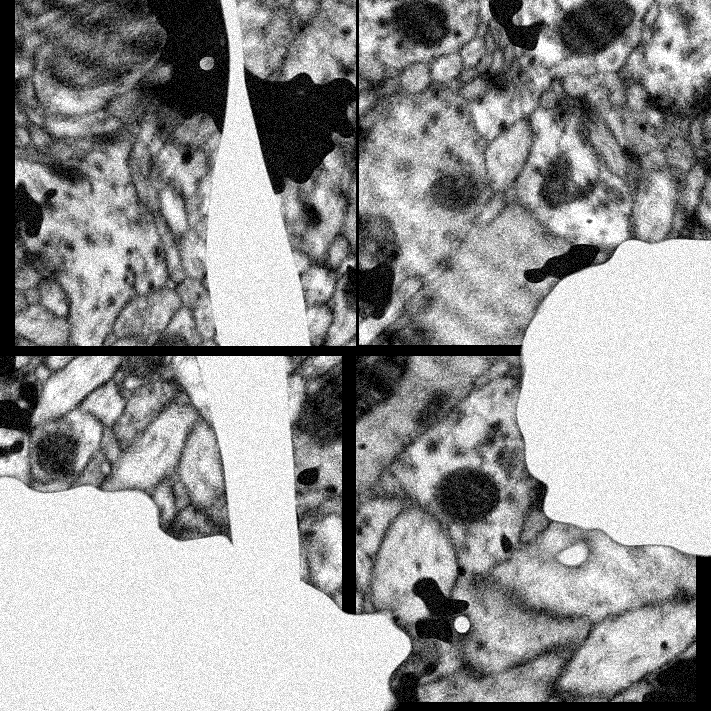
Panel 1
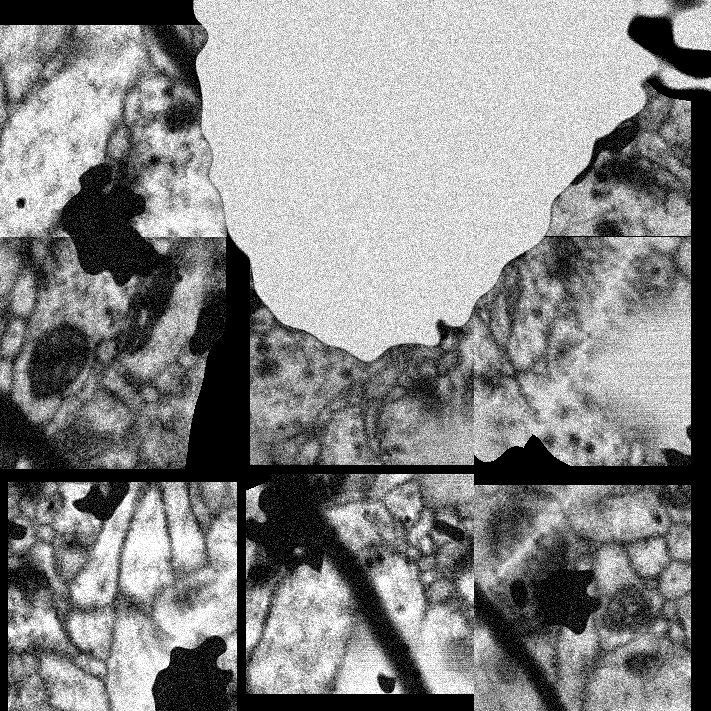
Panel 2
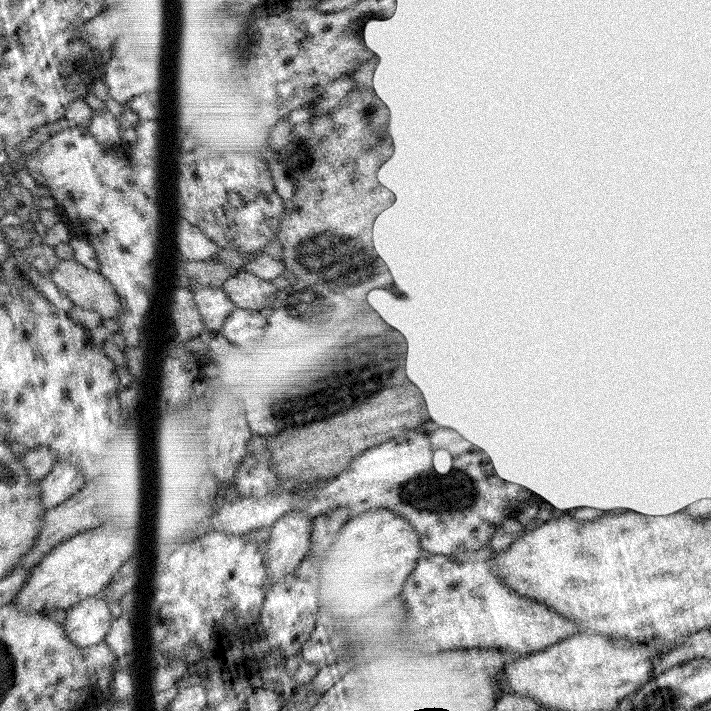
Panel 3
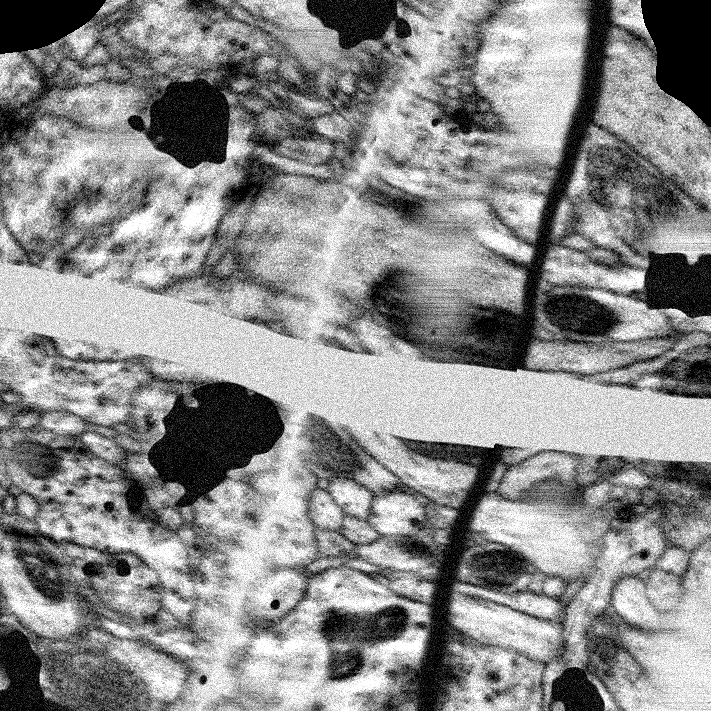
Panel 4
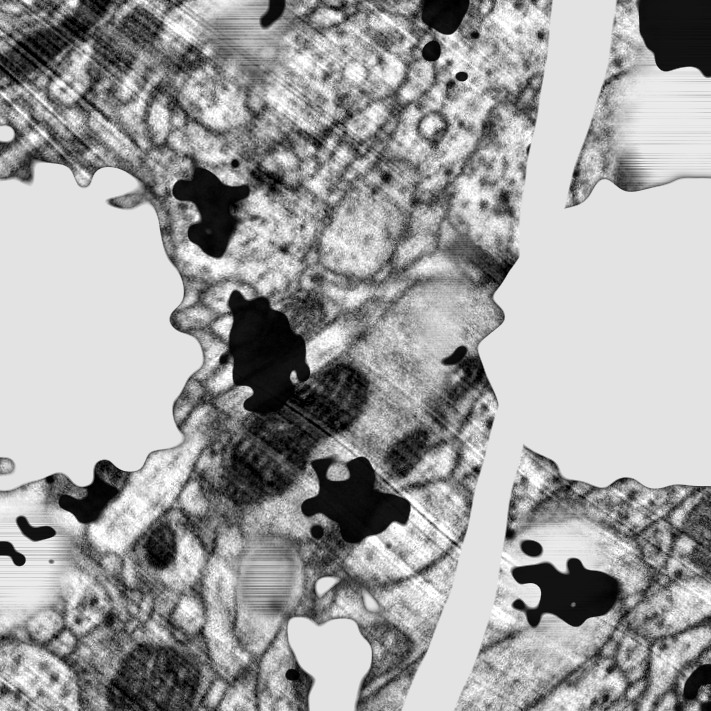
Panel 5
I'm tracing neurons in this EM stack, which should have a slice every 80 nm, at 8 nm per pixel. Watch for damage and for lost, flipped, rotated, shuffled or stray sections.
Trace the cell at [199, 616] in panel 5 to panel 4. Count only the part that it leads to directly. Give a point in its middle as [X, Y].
[651, 387]

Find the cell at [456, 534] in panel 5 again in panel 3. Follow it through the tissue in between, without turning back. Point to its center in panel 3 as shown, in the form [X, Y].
[373, 554]

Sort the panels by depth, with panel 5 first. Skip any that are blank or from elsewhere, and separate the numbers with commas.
5, 4, 2, 1, 3

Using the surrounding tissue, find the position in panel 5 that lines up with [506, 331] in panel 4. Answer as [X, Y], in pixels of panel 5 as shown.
[283, 462]

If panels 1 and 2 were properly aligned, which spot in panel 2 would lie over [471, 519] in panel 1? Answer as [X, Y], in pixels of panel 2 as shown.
[171, 97]

